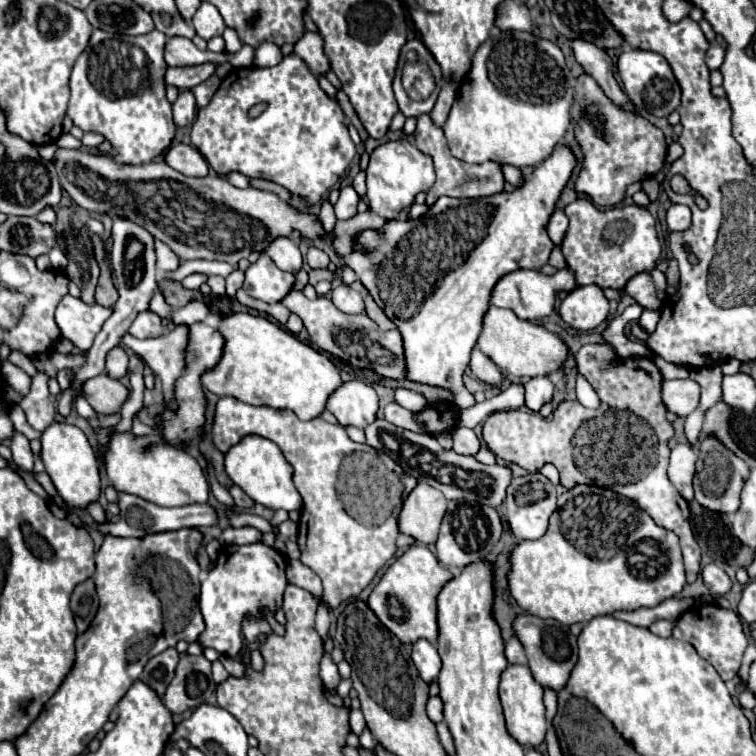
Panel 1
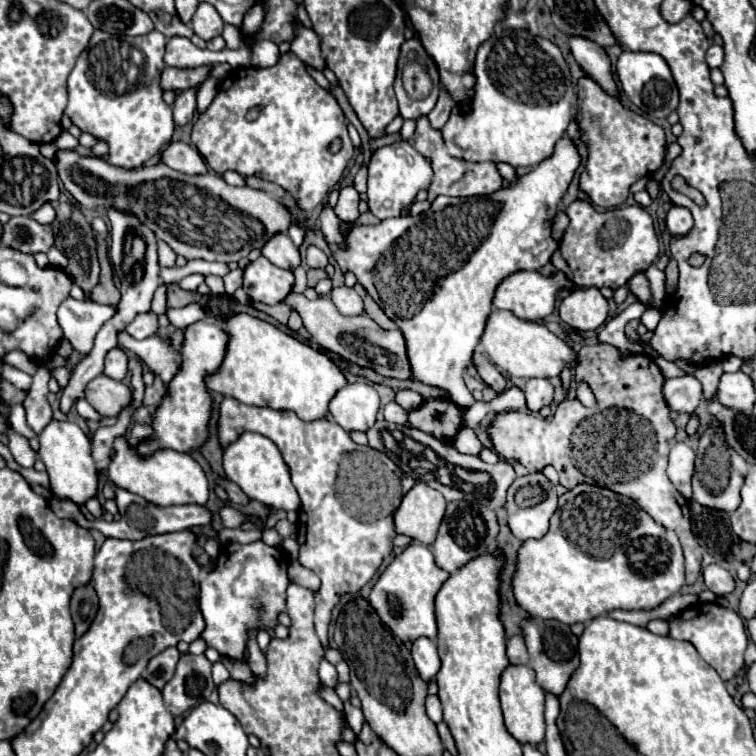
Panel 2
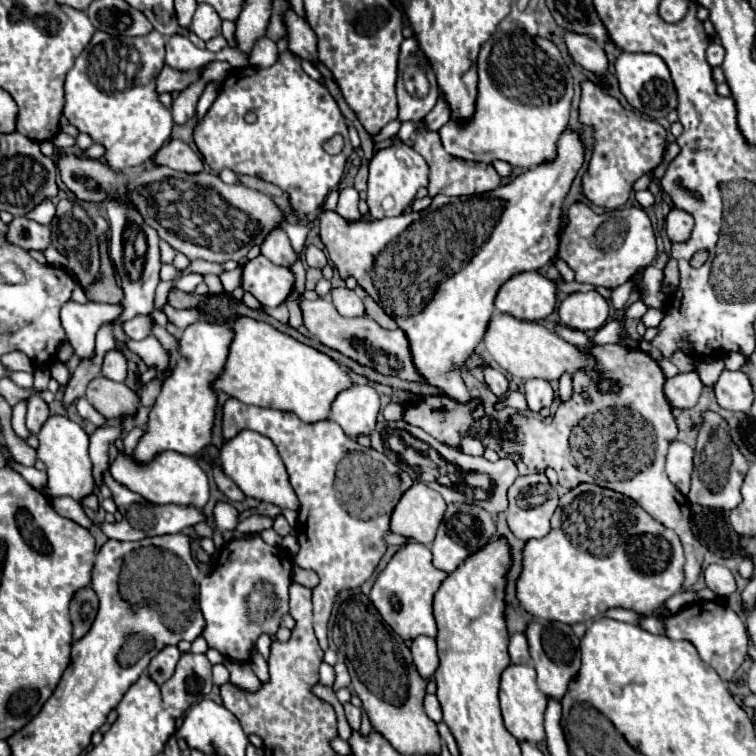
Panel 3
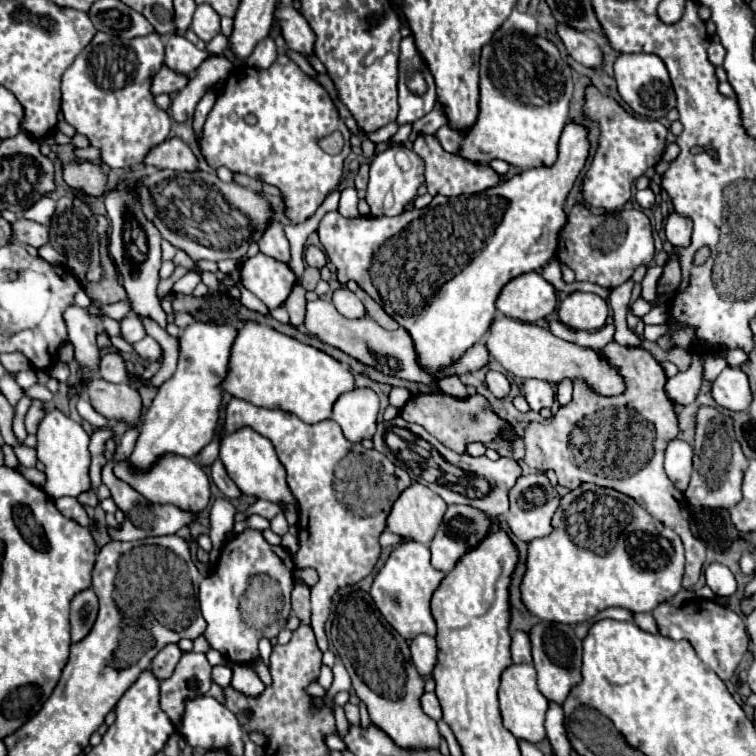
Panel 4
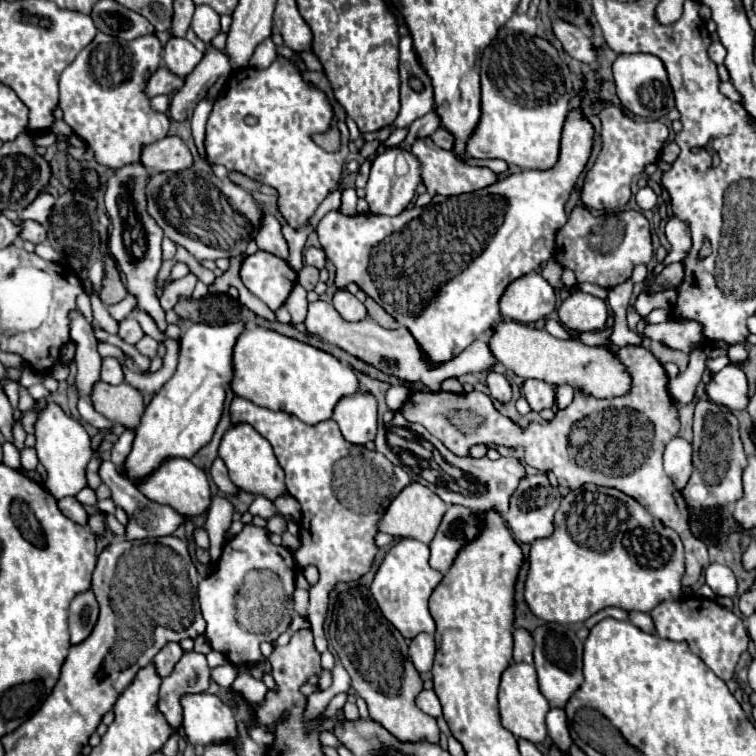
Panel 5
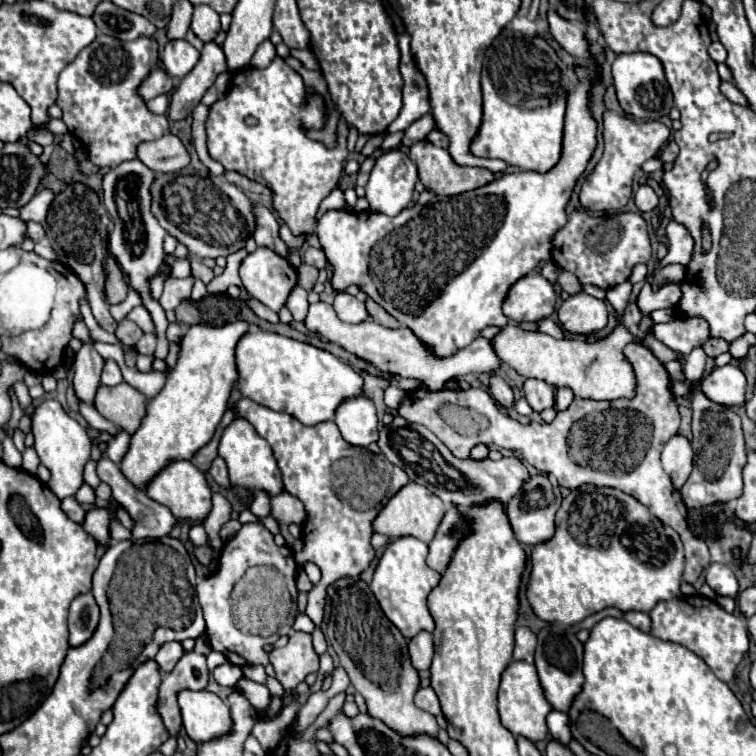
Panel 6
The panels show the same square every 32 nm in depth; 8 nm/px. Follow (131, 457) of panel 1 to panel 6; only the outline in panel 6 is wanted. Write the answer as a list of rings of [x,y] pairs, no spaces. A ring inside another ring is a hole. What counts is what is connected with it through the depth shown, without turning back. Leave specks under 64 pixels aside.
[[[178,460],[168,464],[146,488],[146,494],[160,502],[162,506],[170,508],[170,512],[178,518],[178,520],[190,520],[190,522],[200,522],[204,524],[204,520],[208,518],[210,510],[212,510],[212,492],[206,484],[206,476],[192,466],[188,460]]]

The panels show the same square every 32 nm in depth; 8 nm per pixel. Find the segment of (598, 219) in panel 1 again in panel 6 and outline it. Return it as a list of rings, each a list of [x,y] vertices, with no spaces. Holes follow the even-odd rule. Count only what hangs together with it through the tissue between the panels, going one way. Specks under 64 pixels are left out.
[[[576,210],[570,214],[568,224],[560,228],[552,240],[552,260],[560,270],[576,274],[582,284],[594,284],[604,290],[626,282],[632,268],[640,262],[648,262],[650,256],[652,250],[646,222],[634,212],[590,216],[584,210]]]

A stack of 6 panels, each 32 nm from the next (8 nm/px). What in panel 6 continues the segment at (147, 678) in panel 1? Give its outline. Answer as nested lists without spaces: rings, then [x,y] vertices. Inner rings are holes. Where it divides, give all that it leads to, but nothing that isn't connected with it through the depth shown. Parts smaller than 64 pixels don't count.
[[[168,642],[158,650],[154,660],[160,664],[160,670],[168,674],[176,666],[176,662],[182,658],[182,654],[184,654],[184,648],[180,642]]]

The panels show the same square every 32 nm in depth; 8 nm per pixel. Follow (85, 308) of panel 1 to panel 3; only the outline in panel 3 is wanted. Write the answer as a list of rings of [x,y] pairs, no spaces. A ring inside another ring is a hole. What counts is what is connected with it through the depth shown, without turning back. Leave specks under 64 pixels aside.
[[[68,302],[60,310],[60,320],[66,330],[66,340],[72,344],[74,354],[80,360],[92,360],[94,358],[94,336],[98,328],[114,318],[120,318],[124,312],[122,304],[76,304]]]

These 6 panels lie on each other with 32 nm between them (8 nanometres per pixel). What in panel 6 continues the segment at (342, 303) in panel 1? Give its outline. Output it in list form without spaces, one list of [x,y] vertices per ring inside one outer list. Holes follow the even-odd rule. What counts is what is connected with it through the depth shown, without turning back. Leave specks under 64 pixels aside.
[[[338,292],[334,298],[334,310],[340,320],[350,322],[350,324],[360,324],[368,320],[368,310],[362,302],[358,302],[354,296],[348,292]]]

